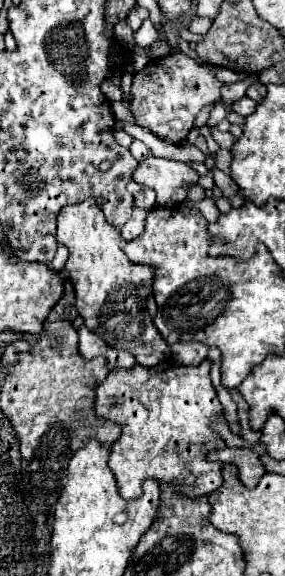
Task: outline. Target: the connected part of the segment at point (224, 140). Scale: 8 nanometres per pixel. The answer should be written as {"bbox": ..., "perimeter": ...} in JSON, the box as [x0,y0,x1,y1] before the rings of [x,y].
{"bbox":[211,129,236,149],"perimeter":[[[218,129],[212,130],[211,135],[221,149],[230,149],[236,141],[236,137],[231,133],[222,132]]]}

